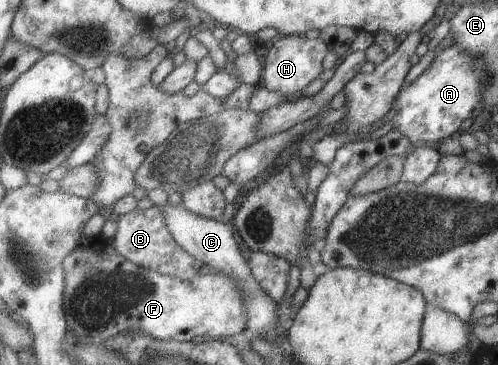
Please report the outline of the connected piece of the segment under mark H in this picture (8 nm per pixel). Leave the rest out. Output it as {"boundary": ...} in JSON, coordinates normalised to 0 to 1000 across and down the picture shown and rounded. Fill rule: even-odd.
{"boundary":[[[558,96],[534,132],[532,178],[520,236],[538,247],[560,249],[578,266],[578,277],[596,271],[596,249],[629,222],[649,192],[645,164],[659,142],[657,126],[643,101],[616,104],[604,96]]]}

